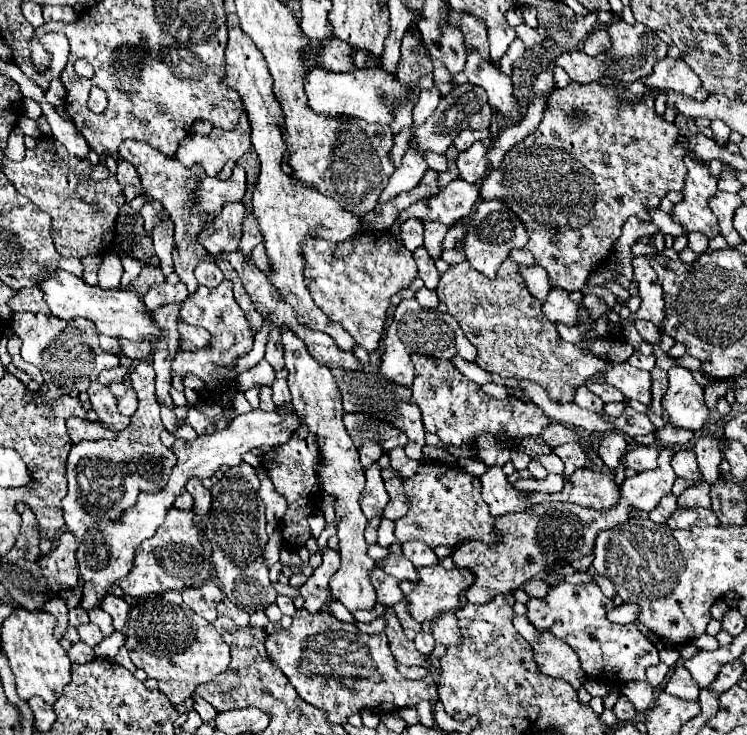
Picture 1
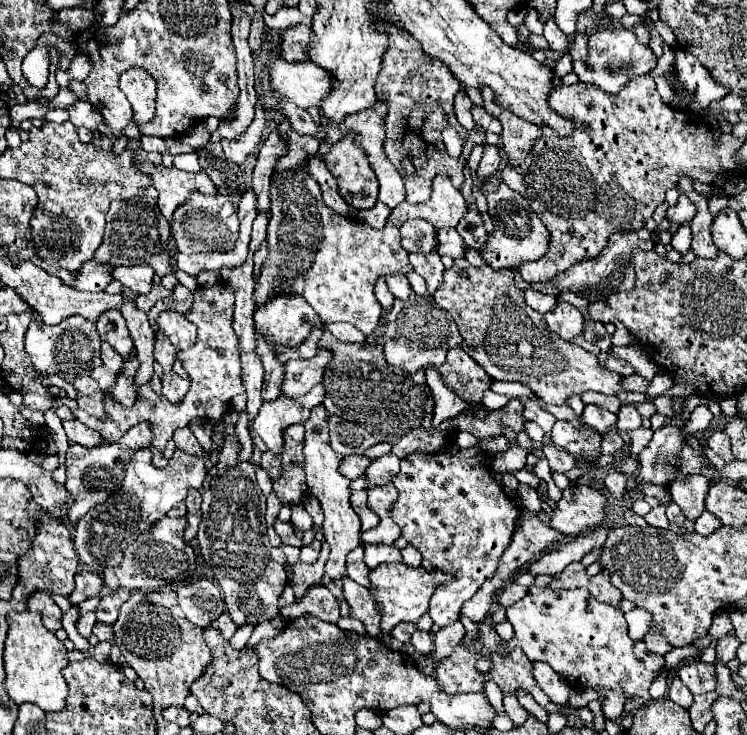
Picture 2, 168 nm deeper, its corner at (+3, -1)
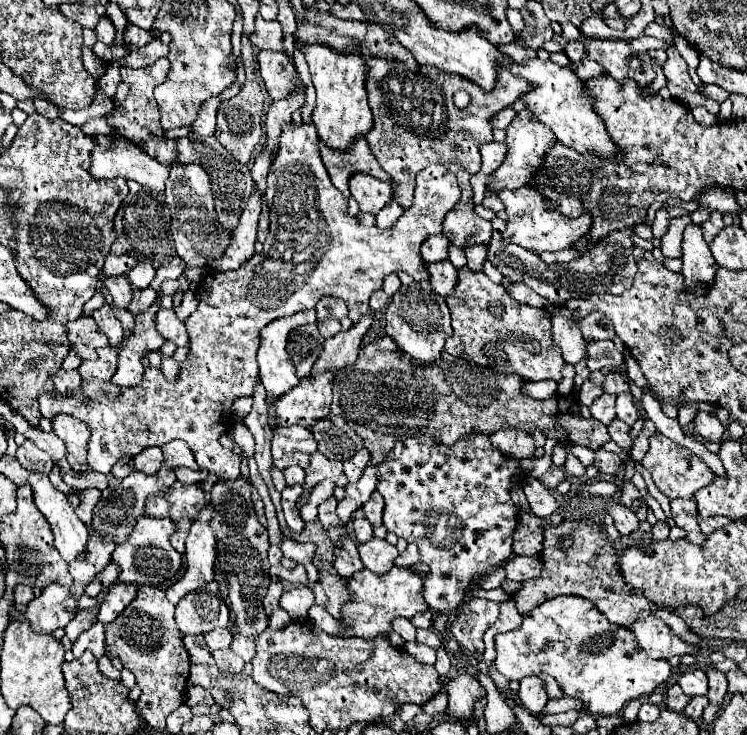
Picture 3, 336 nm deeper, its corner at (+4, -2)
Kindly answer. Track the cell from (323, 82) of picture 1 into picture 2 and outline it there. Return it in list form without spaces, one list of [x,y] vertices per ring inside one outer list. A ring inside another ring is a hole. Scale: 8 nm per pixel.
[[[278,59],[270,67],[272,87],[294,101],[298,107],[322,107],[326,91],[330,91],[330,75],[316,63],[288,63]]]

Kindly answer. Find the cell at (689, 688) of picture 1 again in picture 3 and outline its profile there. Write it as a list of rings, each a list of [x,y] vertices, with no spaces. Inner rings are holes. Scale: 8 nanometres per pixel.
[[[673,684],[669,690],[667,690],[667,696],[665,696],[665,706],[669,708],[669,710],[673,710],[673,712],[683,712],[683,708],[689,704],[689,696],[687,694],[683,694],[683,690],[677,686],[677,684]]]

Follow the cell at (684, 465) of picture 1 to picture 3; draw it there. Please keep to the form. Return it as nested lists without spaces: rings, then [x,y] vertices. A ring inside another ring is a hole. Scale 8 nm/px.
[[[673,500],[671,502],[671,516],[679,528],[687,532],[687,540],[701,546],[705,544],[707,536],[699,530],[697,524],[697,504],[693,500]]]

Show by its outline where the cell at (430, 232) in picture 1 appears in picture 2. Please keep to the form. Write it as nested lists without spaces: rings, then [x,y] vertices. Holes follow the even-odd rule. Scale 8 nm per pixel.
[[[438,229],[438,247],[436,247],[436,253],[442,257],[442,255],[448,255],[452,259],[458,259],[464,255],[464,241],[462,237],[458,235],[456,229]]]

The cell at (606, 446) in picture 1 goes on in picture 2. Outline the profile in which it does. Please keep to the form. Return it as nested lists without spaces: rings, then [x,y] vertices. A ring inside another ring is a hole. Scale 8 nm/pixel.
[[[610,471],[610,473],[606,475],[604,483],[606,483],[606,489],[608,489],[616,499],[622,499],[622,495],[624,495],[624,491],[626,491],[626,477],[624,477],[624,473],[620,473],[620,471]]]

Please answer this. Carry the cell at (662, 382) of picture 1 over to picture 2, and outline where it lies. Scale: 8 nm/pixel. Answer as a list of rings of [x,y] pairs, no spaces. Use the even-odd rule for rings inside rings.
[[[630,375],[628,379],[624,379],[624,385],[630,387],[630,391],[634,391],[634,393],[646,393],[650,381],[642,375]]]

